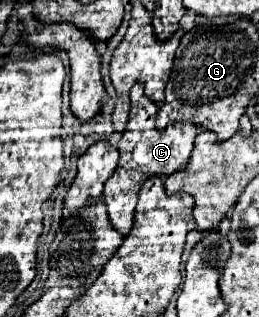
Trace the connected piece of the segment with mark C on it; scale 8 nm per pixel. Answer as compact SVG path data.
M177 123L173 127L167 127L165 131L157 131L157 129L151 129L151 131L125 131L119 139L119 167L117 171L111 175L111 179L105 183L105 191L103 191L103 201L107 205L107 215L109 215L109 221L113 223L113 229L115 229L115 223L131 223L131 217L133 217L133 209L135 209L135 197L137 197L137 191L141 187L141 183L153 175L161 175L161 177L167 177L175 171L183 171L189 163L189 157L191 157L191 151L193 151L193 141L197 137L199 129L197 127L189 127L189 123Z

